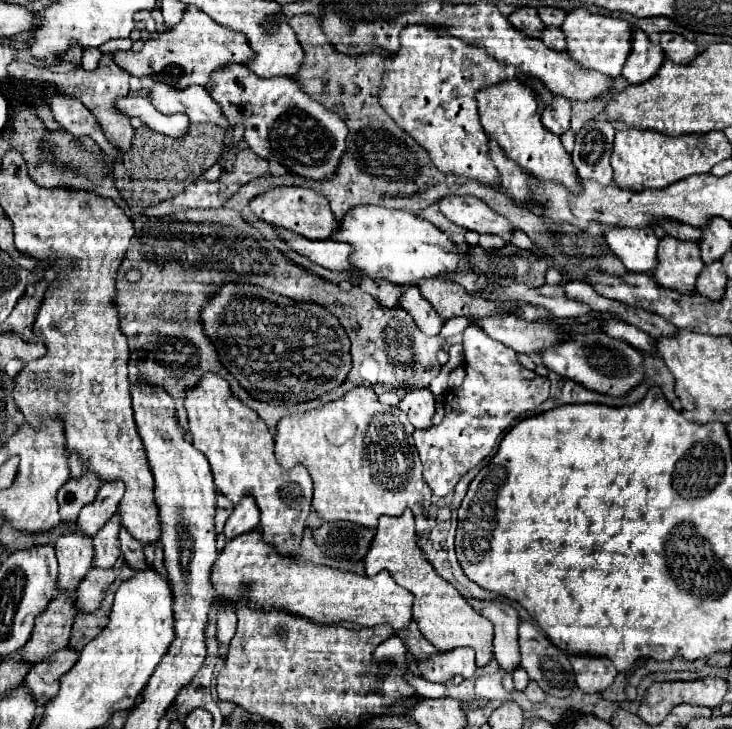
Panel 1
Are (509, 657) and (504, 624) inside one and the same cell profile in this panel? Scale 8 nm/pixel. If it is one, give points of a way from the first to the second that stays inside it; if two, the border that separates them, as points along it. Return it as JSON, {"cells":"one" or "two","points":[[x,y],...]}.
{"cells":"one","points":[[508,641]]}

